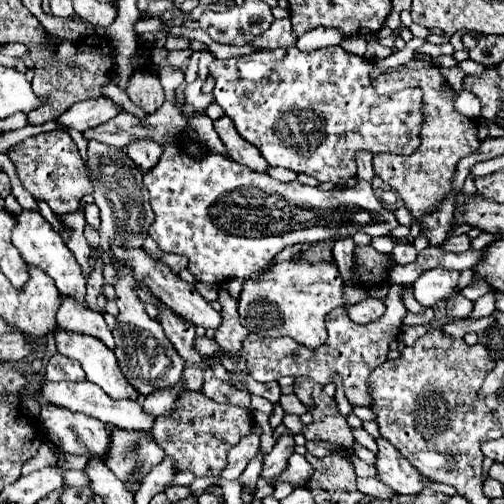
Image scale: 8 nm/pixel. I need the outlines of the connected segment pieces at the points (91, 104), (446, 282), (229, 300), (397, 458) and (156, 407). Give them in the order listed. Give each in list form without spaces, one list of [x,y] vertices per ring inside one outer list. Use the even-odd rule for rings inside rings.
[[[100,97],[100,99],[78,101],[68,111],[64,111],[56,119],[56,123],[64,129],[76,129],[82,133],[86,129],[92,129],[92,127],[106,123],[108,119],[116,117],[118,113],[120,113],[120,107],[112,99]]]
[[[442,267],[424,271],[412,285],[414,297],[424,307],[434,307],[438,301],[454,295],[458,283],[458,271],[448,271]]]
[[[226,285],[218,289],[218,301],[222,305],[222,325],[216,331],[216,341],[224,351],[232,349],[232,353],[236,353],[240,349],[242,339],[248,335],[248,329],[242,327],[238,321],[238,301],[230,295]]]
[[[378,437],[376,445],[376,477],[394,493],[418,495],[424,489],[424,483],[428,483],[428,477],[410,465],[410,461],[402,457],[386,437]]]
[[[178,383],[174,389],[166,389],[162,393],[152,393],[150,397],[144,399],[146,413],[152,413],[154,417],[160,417],[160,415],[170,413],[170,409],[174,409],[174,397],[180,391],[184,391],[182,389],[182,383]]]

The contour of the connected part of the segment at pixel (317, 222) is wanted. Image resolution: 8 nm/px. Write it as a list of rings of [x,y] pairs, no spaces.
[[[180,143],[164,147],[164,155],[158,165],[144,175],[144,185],[150,191],[150,205],[156,215],[148,235],[162,251],[184,253],[190,259],[188,267],[192,275],[202,283],[218,285],[234,277],[256,277],[258,271],[262,271],[288,245],[318,243],[326,239],[336,241],[340,237],[352,237],[358,231],[376,237],[388,235],[394,227],[398,227],[394,213],[384,209],[368,181],[358,179],[354,187],[334,191],[308,187],[300,181],[282,183],[212,151],[206,151],[204,159],[196,161]]]

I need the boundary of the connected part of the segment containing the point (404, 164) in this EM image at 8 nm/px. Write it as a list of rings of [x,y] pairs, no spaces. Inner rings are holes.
[[[424,67],[424,69],[404,69],[380,75],[372,81],[372,85],[378,94],[397,92],[409,87],[420,87],[424,93],[424,113],[426,113],[426,125],[422,125],[422,145],[412,155],[392,155],[392,153],[378,153],[374,155],[374,171],[376,175],[390,185],[400,199],[404,201],[404,207],[416,217],[422,219],[424,215],[438,209],[438,205],[452,193],[452,177],[456,171],[456,165],[462,157],[468,157],[478,151],[480,139],[478,139],[478,125],[458,113],[454,109],[456,97],[444,95],[442,85],[446,79],[440,75],[438,67]]]

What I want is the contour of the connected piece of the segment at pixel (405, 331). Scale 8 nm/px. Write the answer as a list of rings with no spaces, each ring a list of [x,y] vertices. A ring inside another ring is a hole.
[[[404,325],[402,327],[402,335],[400,339],[404,341],[404,345],[412,345],[416,339],[420,339],[422,335],[426,335],[428,329],[424,325],[416,325],[416,327],[410,327],[410,325]]]

